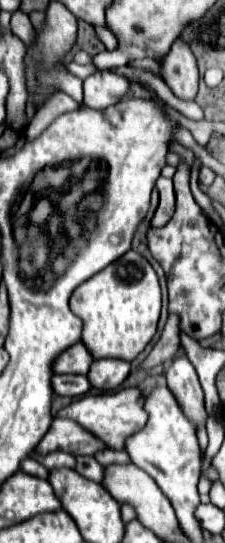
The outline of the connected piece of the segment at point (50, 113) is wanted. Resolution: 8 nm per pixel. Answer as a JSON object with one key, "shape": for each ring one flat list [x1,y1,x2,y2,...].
{"shape":[[52,95,39,110,37,110,33,120,25,130,26,141,31,141,39,136,47,126,61,114,77,110,79,104,73,102,69,96]]}

